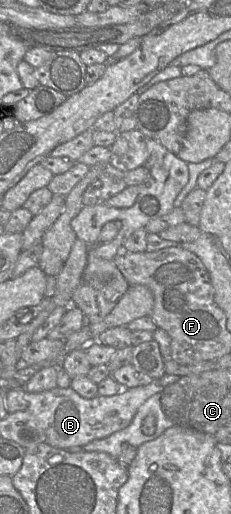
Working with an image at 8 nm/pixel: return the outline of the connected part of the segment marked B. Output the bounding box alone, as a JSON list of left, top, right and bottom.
[26,381,163,450]

